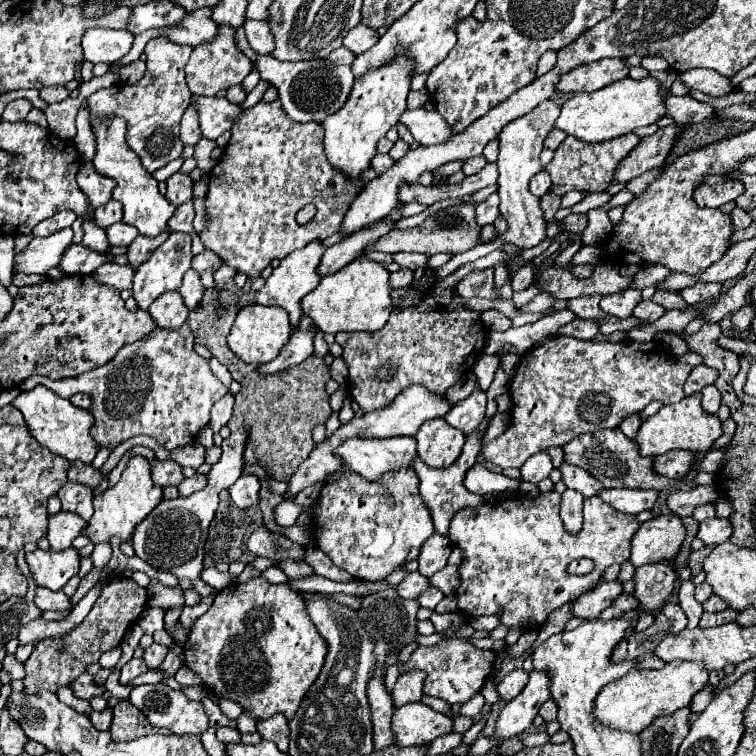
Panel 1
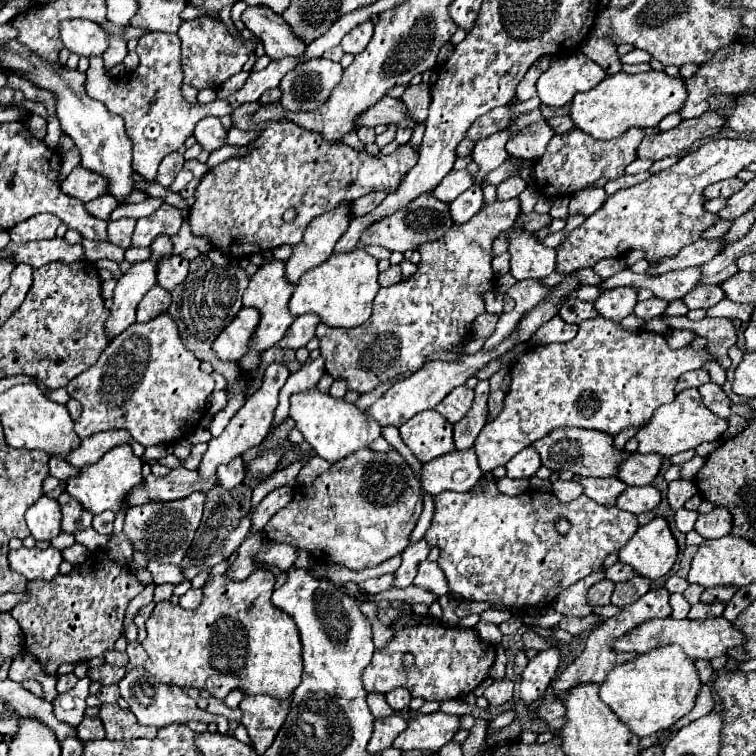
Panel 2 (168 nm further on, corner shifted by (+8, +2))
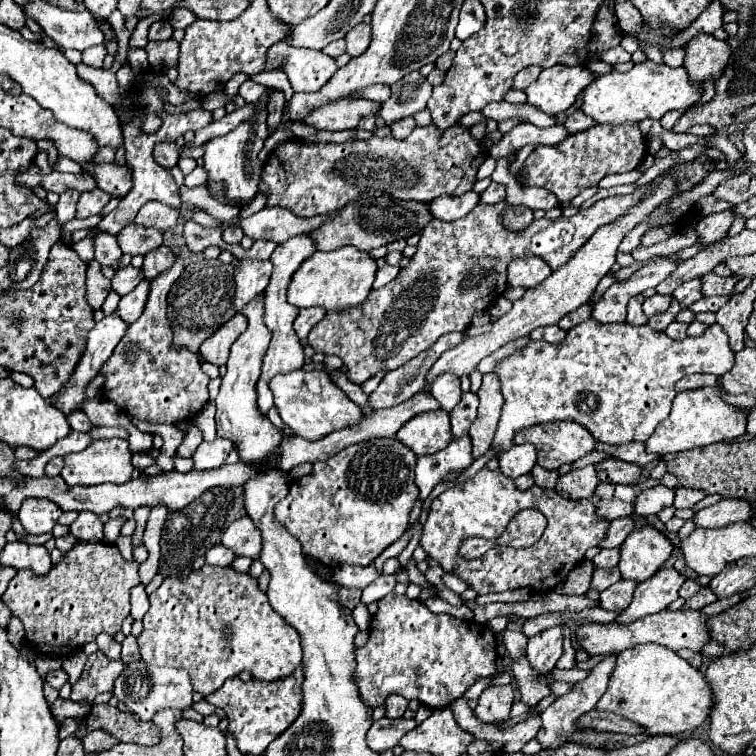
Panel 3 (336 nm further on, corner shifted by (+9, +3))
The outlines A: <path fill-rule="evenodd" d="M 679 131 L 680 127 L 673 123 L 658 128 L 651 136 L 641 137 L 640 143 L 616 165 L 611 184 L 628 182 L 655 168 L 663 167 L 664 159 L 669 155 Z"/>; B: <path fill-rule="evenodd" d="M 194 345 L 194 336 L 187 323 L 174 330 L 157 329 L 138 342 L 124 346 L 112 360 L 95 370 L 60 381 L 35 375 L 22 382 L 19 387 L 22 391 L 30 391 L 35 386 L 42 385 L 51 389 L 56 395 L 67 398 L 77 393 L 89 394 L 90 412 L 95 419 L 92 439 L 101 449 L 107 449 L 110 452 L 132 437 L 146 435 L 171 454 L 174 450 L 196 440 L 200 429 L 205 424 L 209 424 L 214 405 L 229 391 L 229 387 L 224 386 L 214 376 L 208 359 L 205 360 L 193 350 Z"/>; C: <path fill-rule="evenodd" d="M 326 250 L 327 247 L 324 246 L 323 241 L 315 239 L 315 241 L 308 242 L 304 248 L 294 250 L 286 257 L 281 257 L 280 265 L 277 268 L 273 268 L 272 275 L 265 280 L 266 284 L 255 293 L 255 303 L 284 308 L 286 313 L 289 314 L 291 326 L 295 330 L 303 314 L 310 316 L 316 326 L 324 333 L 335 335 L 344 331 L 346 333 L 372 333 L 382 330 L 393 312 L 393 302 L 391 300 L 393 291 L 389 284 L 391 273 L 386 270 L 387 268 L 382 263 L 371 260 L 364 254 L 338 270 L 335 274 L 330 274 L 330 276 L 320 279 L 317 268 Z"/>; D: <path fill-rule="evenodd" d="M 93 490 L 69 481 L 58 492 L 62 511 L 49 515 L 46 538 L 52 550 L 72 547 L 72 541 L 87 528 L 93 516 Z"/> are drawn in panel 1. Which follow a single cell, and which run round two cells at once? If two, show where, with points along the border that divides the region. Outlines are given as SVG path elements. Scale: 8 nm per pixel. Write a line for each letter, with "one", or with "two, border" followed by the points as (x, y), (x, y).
A: one
B: one
C: two, border (320, 279), (315, 288), (300, 301), (303, 313)
D: two, border (62, 511), (75, 512), (87, 521)

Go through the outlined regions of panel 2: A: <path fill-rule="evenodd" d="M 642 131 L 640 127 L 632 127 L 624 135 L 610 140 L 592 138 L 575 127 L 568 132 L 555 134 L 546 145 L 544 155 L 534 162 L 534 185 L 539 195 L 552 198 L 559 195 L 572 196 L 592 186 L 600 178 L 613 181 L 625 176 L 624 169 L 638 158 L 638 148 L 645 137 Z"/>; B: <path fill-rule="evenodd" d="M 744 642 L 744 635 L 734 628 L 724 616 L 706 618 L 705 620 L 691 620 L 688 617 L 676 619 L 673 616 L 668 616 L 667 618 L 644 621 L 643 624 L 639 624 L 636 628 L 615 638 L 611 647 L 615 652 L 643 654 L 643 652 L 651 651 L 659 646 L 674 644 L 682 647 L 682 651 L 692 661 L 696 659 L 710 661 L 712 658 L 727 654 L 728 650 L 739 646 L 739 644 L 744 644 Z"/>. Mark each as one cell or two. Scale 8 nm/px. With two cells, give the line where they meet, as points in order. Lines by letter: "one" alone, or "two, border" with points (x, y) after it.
A: one
B: one

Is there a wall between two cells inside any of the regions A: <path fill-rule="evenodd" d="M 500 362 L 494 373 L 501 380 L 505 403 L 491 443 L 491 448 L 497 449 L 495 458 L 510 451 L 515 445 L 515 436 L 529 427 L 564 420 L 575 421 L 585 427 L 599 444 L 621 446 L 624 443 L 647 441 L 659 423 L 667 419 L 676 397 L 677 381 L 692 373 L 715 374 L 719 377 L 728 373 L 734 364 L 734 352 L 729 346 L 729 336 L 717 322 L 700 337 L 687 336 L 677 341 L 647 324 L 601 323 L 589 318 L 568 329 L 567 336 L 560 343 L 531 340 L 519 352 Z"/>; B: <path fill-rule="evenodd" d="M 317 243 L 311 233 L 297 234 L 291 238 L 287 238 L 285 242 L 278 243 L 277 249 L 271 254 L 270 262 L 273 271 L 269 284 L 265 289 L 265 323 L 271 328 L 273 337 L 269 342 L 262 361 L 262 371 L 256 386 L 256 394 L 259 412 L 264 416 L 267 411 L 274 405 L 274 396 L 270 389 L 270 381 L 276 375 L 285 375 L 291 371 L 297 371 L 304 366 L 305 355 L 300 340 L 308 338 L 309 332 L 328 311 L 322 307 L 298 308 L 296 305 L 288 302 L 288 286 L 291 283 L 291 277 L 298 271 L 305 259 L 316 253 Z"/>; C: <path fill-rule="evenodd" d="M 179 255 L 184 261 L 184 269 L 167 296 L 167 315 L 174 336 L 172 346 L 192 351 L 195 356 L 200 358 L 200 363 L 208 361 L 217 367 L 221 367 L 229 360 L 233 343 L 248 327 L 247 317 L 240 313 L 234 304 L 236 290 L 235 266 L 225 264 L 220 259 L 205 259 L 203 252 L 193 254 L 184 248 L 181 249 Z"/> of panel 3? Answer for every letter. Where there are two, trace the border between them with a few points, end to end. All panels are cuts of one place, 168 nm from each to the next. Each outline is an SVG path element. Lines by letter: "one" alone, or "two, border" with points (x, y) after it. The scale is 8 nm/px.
A: one
B: two, border (300, 308), (292, 322), (294, 333), (300, 339)
C: two, border (239, 311), (201, 344), (199, 352), (206, 360)

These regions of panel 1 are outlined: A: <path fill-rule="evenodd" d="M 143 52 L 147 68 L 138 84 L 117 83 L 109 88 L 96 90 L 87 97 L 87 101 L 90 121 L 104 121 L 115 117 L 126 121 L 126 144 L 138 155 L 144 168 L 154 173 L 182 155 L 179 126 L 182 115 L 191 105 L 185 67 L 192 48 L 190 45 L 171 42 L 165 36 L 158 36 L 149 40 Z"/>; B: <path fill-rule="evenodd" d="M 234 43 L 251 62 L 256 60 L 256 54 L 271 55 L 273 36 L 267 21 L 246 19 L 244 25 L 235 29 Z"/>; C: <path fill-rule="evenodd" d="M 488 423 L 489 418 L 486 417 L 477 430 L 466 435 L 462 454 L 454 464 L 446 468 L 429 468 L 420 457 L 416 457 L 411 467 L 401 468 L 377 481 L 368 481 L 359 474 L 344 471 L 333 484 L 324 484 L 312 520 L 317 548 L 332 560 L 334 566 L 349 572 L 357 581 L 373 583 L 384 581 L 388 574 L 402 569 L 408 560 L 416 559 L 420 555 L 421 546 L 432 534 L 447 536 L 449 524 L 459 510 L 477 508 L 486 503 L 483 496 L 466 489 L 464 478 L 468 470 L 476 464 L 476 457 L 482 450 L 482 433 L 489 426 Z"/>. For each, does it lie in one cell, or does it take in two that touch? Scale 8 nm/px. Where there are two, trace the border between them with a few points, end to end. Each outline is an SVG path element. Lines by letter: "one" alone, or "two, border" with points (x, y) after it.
A: one
B: two, border (243, 25), (247, 43), (256, 53)
C: two, border (411, 467), (418, 478), (418, 493), (430, 514), (435, 532)

